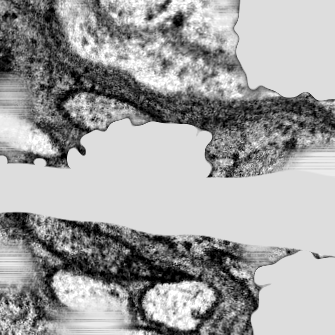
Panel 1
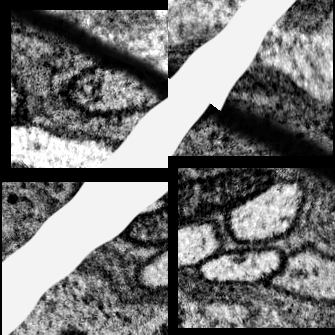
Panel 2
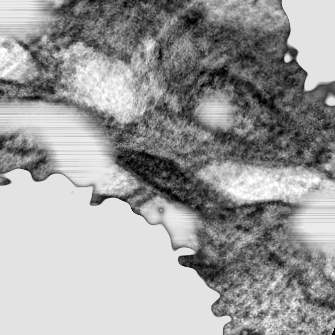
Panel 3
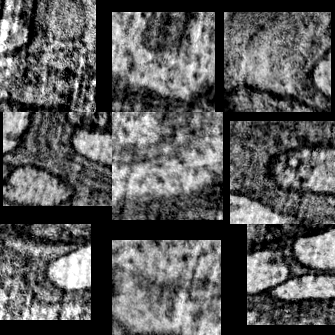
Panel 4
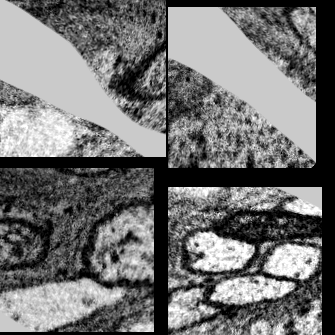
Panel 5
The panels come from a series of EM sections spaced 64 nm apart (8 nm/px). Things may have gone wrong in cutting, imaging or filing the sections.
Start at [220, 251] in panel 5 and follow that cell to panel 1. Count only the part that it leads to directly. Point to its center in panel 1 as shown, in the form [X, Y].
[177, 304]

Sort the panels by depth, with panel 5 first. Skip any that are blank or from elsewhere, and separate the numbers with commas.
5, 3, 2, 4, 1

